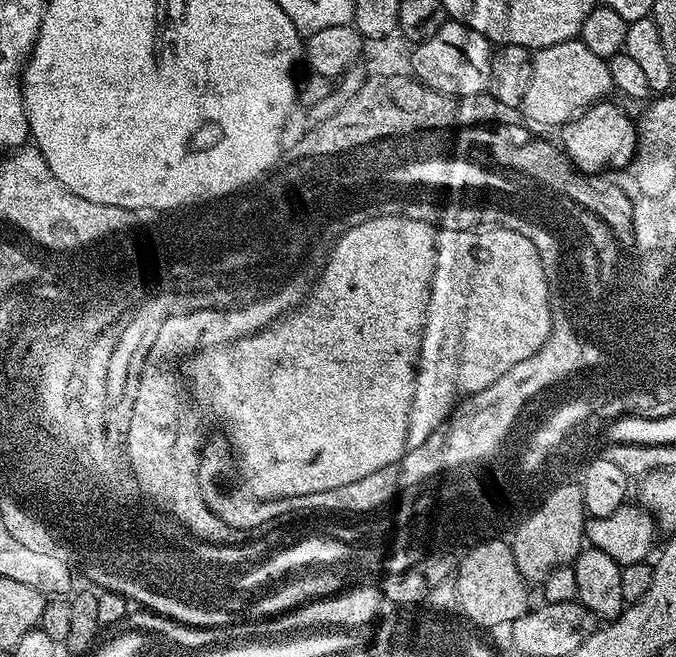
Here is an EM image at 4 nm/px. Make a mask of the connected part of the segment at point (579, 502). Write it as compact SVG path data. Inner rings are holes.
M579 483L562 484L558 488L553 487L548 493L551 497L549 505L544 505L540 512L531 509L527 513L528 517L520 525L515 525L510 536L514 562L528 582L543 582L553 568L571 565L586 544L586 513Z

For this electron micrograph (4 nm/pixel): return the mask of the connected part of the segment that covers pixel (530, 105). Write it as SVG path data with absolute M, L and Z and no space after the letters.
M577 38L532 52L530 87L519 108L526 114L528 122L538 122L549 130L556 130L575 120L593 104L611 97L613 92L612 71L607 59L593 54Z

